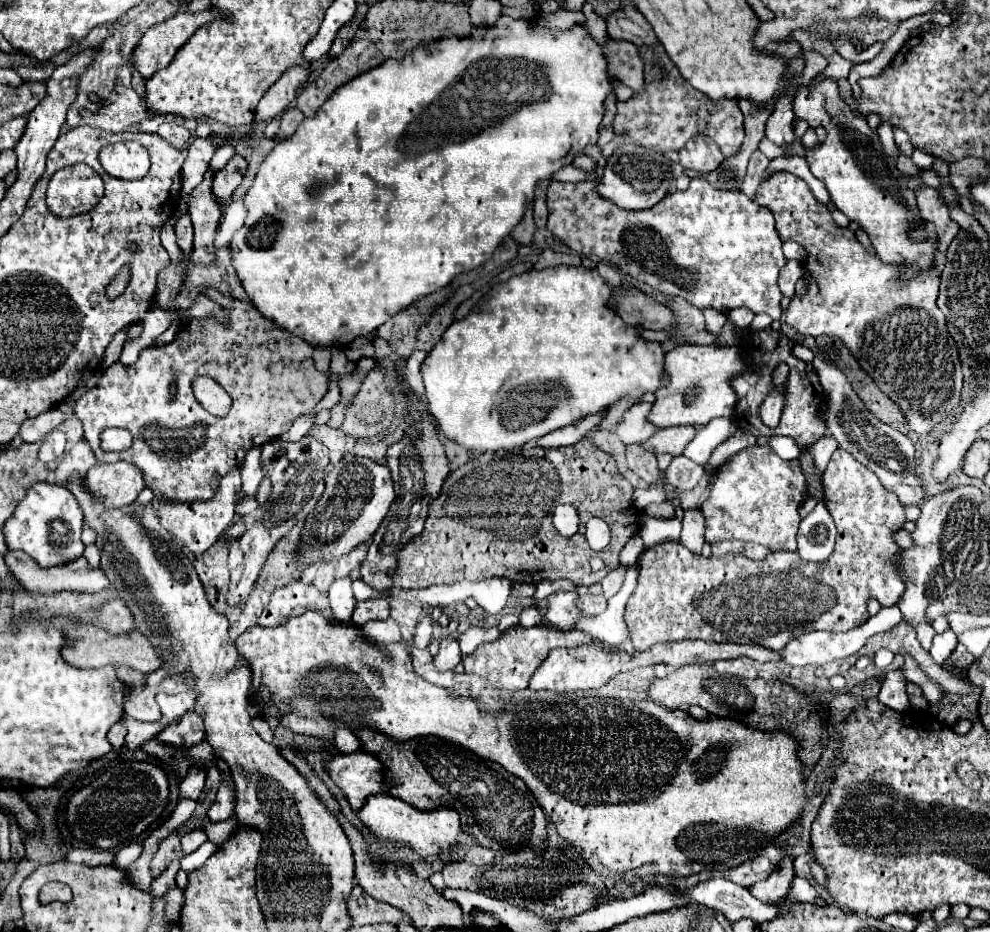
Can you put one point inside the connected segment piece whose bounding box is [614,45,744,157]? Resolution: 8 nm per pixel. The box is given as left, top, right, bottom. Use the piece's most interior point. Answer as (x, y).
(668, 112)

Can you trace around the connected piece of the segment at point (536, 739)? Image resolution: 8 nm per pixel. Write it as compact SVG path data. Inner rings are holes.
M306 611L304 615L288 619L284 625L278 627L262 627L254 625L246 629L238 639L236 639L236 649L238 653L250 663L252 671L252 691L250 699L256 703L256 707L262 711L270 705L284 703L290 707L290 713L282 717L282 725L288 727L294 733L302 735L312 735L316 739L334 739L334 727L330 725L330 719L340 719L348 727L356 727L356 723L368 723L368 727L378 727L386 737L394 741L408 741L414 737L422 735L436 735L454 743L460 743L480 755L482 759L490 759L500 763L506 771L512 775L524 779L530 787L530 791L536 795L540 805L544 805L546 815L552 823L556 823L558 833L576 845L576 849L584 855L584 859L596 869L596 859L612 873L626 873L630 869L644 867L644 871L650 867L652 873L664 873L664 875L674 875L674 877L688 877L692 873L702 873L702 871L716 871L716 869L732 869L742 865L744 861L754 859L760 855L764 845L772 845L788 827L796 823L800 813L804 811L808 803L808 769L800 761L800 747L796 747L796 739L788 735L786 731L760 731L754 727L748 727L740 721L726 719L726 717L710 717L704 721L692 719L686 711L680 709L666 709L660 707L652 701L618 701L618 699L606 699L606 697L596 697L590 691L576 691L576 693L558 693L550 695L550 703L526 703L526 705L514 705L512 711L500 711L500 713L488 713L478 707L476 701L472 699L460 699L452 697L444 687L436 687L416 673L412 673L412 663L410 663L410 653L406 651L404 643L390 643L390 645L378 645L372 643L370 639L364 637L362 627L354 623L338 623L338 621L328 621L320 613Z

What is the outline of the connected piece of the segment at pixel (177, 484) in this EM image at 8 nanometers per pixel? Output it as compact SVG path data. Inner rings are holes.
M208 289L206 295L222 303L232 321L230 327L220 325L212 317L190 319L182 323L178 337L162 347L148 347L140 351L140 357L134 365L110 365L96 387L86 391L74 407L76 417L84 425L84 439L90 443L98 463L114 463L126 461L134 463L144 473L144 485L154 493L154 503L164 499L166 503L180 501L208 501L216 495L216 487L220 479L232 469L238 467L246 453L252 447L264 445L266 441L286 433L294 419L302 413L312 413L314 405L326 395L328 379L314 367L312 351L314 347L304 343L304 339L284 331L270 319L264 319L250 303L230 301L222 297L218 291ZM198 375L208 375L218 381L228 395L232 397L232 409L226 417L218 419L204 411L200 403L192 395L192 379ZM176 383L176 399L170 399L168 387ZM104 427L124 427L132 433L134 445L124 453L104 453L100 449L100 431Z

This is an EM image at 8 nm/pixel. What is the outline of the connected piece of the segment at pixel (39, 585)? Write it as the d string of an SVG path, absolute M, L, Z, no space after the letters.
M8 551L6 553L6 565L10 567L10 571L14 573L14 577L22 583L22 587L28 591L30 597L38 597L38 595L48 595L48 593L56 593L56 591L86 591L86 593L98 593L102 589L106 589L110 585L110 581L106 579L104 573L100 573L100 569L90 569L84 557L78 557L70 563L64 565L56 565L50 569L42 569L32 557L28 557L22 551Z

